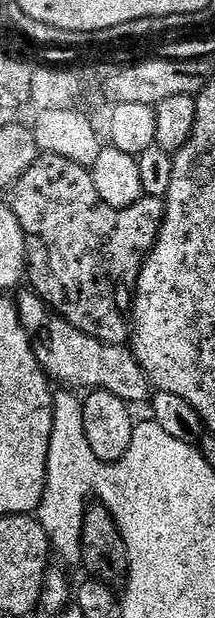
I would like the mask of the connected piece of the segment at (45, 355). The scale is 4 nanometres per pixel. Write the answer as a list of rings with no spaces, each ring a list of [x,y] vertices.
[[[30,289],[23,290],[18,292],[20,295],[19,299],[17,298],[19,320],[48,380],[56,384],[59,382],[59,385],[67,389],[84,387],[84,392],[87,393],[108,391],[113,393],[113,397],[121,397],[121,401],[128,405],[143,403],[153,394],[151,381],[147,378],[145,369],[141,369],[130,346],[109,345],[89,337],[89,333],[81,333],[81,329],[69,325],[69,321],[65,321],[56,311],[51,310],[40,295]]]

